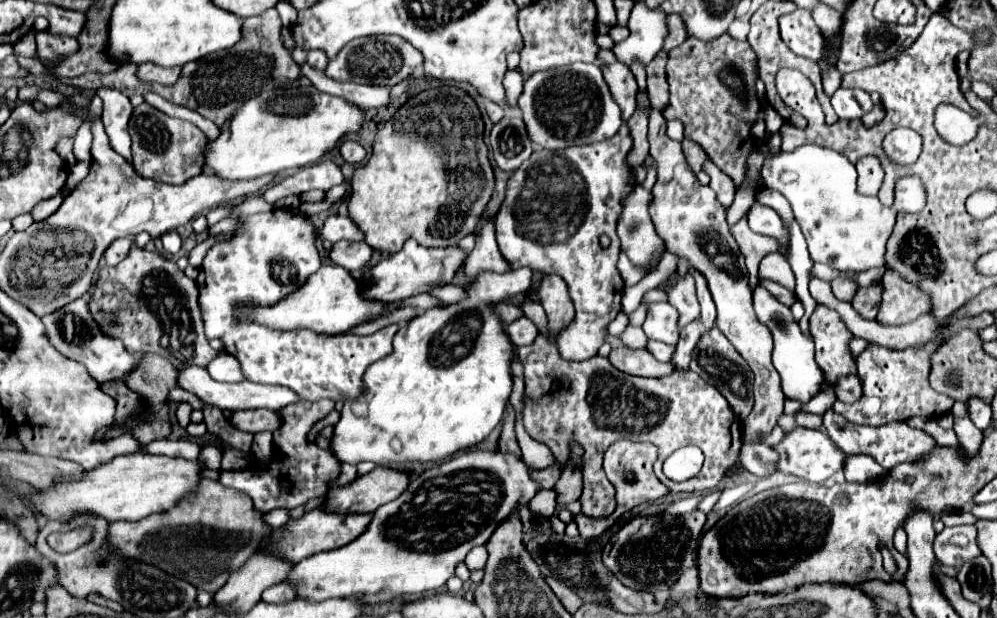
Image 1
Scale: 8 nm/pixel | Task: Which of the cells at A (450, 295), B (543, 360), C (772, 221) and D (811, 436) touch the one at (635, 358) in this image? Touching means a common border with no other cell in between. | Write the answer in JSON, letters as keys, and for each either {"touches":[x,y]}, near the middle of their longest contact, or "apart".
{"A":"apart","B":{"touches":[636,375]},"C":"apart","D":"apart"}

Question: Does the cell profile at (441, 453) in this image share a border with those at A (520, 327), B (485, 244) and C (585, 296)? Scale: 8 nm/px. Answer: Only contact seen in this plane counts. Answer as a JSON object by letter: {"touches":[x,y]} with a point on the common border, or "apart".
{"A":{"touches":[508,336]},"B":{"touches":[490,271]},"C":{"touches":[526,267]}}

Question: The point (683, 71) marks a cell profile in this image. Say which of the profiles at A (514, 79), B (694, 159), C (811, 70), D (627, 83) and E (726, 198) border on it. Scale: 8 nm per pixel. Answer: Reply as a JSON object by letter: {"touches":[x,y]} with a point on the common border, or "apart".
{"A":"apart","B":{"touches":[698,144]},"C":{"touches":[755,56]},"D":"apart","E":{"touches":[723,171]}}

